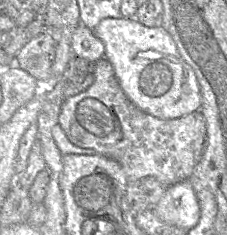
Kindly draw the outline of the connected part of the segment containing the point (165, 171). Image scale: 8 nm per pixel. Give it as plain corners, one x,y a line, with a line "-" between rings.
105,58
95,63
94,82
86,90
67,98
61,106
58,124
75,146
93,149
97,154
116,161
128,181
153,177
169,187
188,180
206,146
206,123
200,110
175,119
158,119
135,106
121,89
111,63

